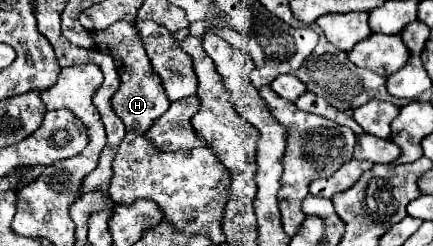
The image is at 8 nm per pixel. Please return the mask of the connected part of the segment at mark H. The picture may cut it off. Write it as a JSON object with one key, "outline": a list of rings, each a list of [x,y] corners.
{"outline":[[[116,22],[104,30],[96,30],[92,32],[92,38],[94,38],[96,48],[106,46],[106,52],[114,58],[118,74],[120,74],[118,92],[112,96],[112,110],[124,122],[128,132],[132,130],[136,134],[144,134],[148,126],[152,126],[152,122],[160,114],[164,114],[164,110],[168,110],[170,100],[166,98],[164,88],[160,86],[160,78],[156,78],[148,62],[148,56],[144,54],[144,48],[140,46],[140,38],[132,34],[132,24],[128,22]]]}

